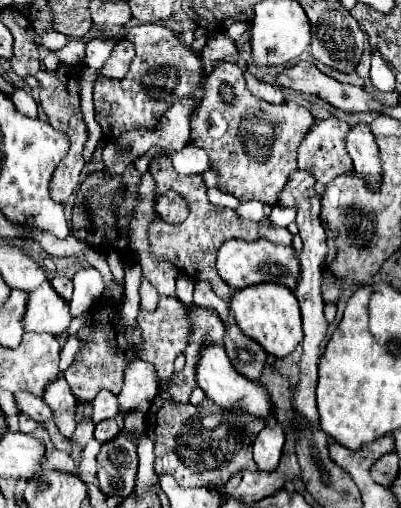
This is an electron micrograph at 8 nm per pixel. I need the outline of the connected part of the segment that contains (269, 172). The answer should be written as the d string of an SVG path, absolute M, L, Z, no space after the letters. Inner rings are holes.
M222 62L218 68L204 80L204 100L198 108L198 112L192 116L192 136L190 144L200 146L208 152L212 168L220 174L220 190L230 192L242 202L248 200L260 200L268 204L276 204L278 192L284 188L288 176L298 170L296 162L296 150L302 140L302 136L312 126L314 118L308 108L286 102L282 106L274 106L266 100L256 98L248 88L244 80L244 72L234 62ZM222 82L230 82L236 90L234 104L228 104L228 108L220 108L222 98L218 94L218 88ZM212 112L220 112L224 120L228 122L228 130L214 138L210 136L210 116Z

